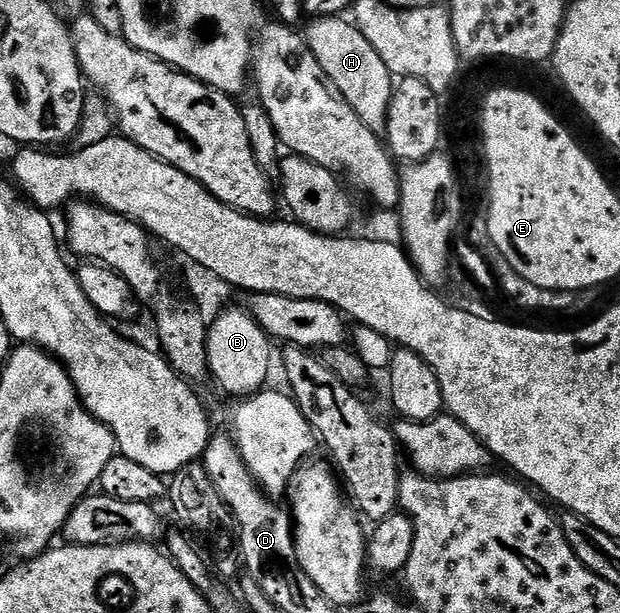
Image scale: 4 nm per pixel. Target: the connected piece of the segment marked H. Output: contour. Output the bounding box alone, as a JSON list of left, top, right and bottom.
[303,16,395,135]

